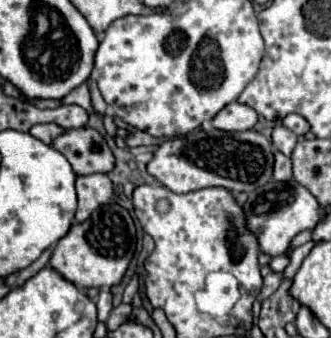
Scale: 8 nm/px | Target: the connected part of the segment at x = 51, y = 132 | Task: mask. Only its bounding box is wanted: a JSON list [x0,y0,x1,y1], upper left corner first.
[30,124,64,144]

